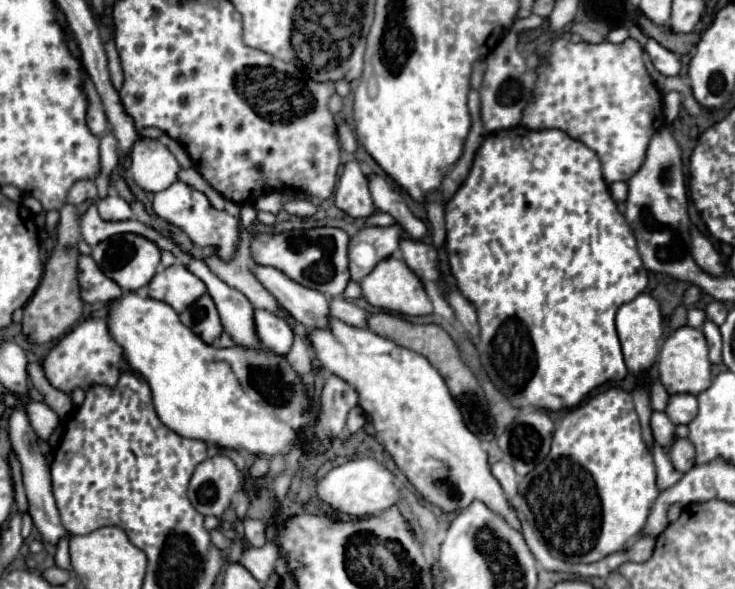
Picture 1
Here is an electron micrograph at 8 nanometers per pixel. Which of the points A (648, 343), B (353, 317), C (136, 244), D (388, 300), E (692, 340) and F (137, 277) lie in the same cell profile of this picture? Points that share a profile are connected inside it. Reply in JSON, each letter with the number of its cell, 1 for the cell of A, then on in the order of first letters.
{"A":1,"B":2,"C":3,"D":4,"E":5,"F":3}

